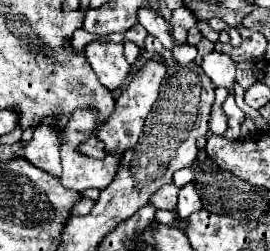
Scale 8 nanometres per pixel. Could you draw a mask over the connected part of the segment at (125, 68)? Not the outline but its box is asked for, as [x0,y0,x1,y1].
[86,43,132,91]

